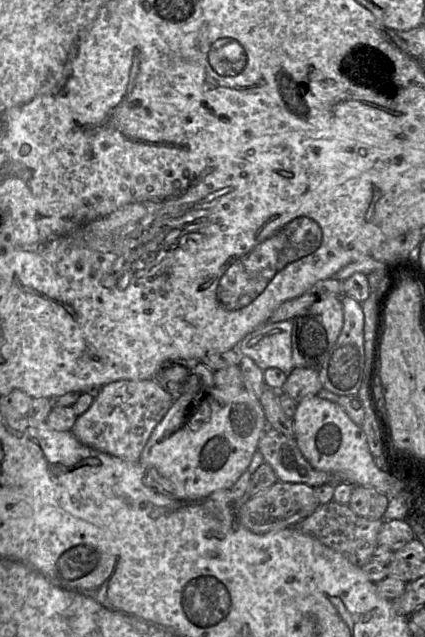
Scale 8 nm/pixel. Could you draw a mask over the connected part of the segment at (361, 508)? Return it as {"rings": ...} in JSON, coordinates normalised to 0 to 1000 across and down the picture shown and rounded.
{"rings":[[[833,763],[819,794],[840,808],[866,815],[901,815],[915,782],[875,765]]]}

